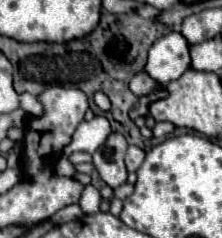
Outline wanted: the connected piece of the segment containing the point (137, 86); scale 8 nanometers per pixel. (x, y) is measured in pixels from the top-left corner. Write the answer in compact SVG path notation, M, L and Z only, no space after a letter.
M139 72L139 74L131 80L131 90L133 90L133 94L137 94L137 96L143 96L143 94L147 94L147 92L151 92L151 90L159 90L159 88L163 88L163 86L155 86L155 82L151 82L151 78L147 78L147 74L143 74L143 72Z

